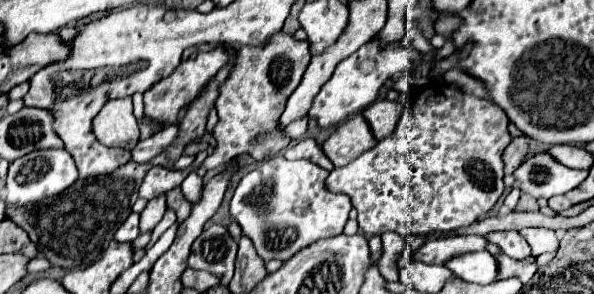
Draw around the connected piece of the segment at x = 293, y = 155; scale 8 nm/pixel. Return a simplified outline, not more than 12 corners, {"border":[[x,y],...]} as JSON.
{"border":[[303,138],[288,148],[288,160],[305,158],[321,168],[333,170],[313,138]]}

